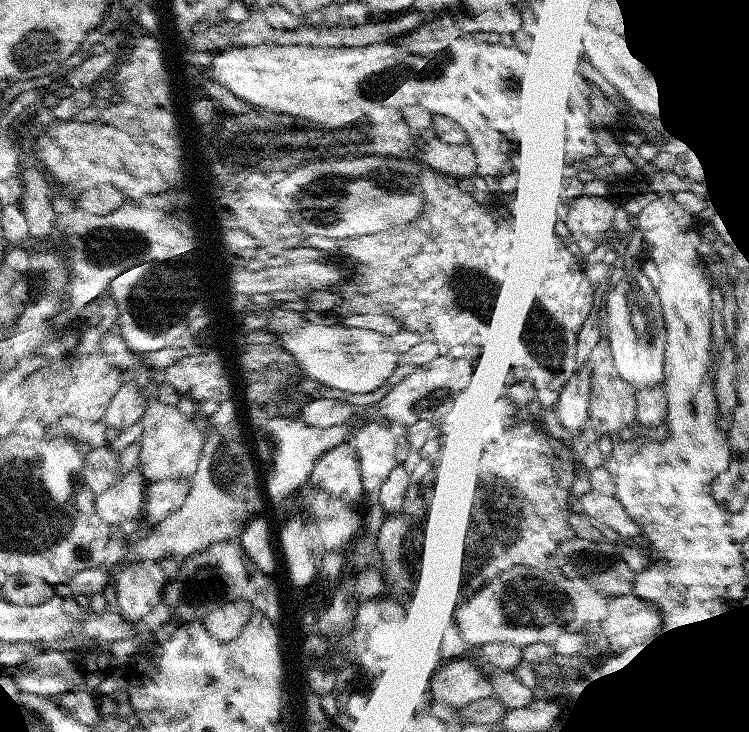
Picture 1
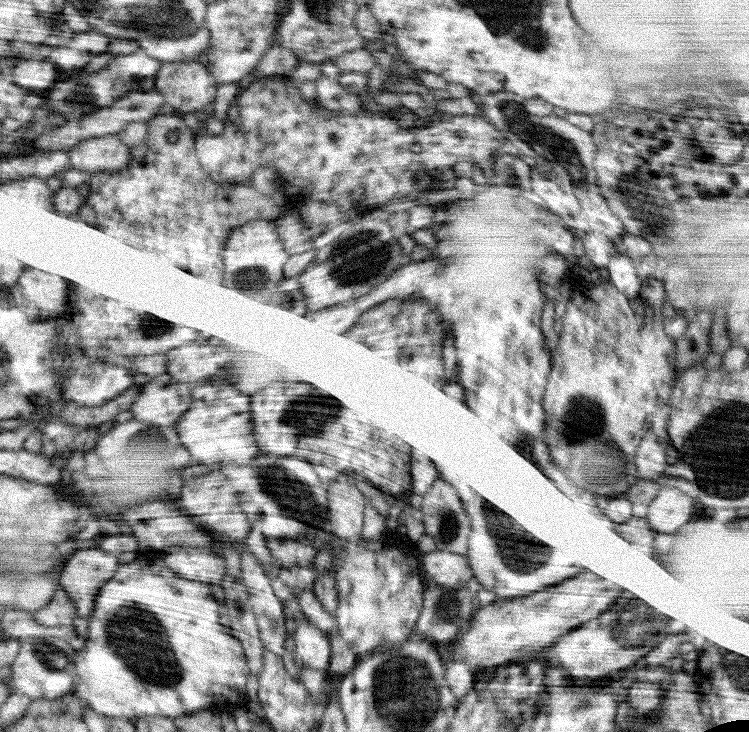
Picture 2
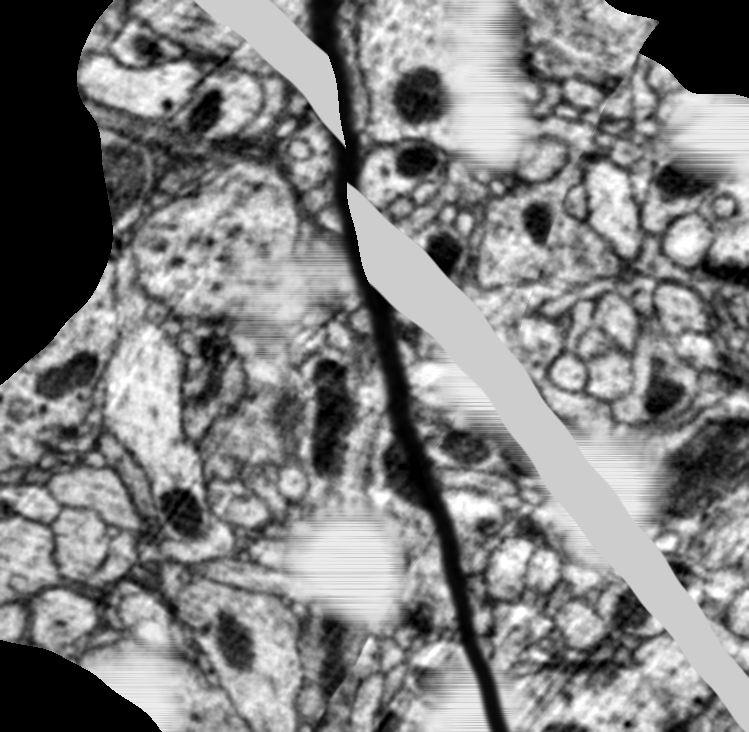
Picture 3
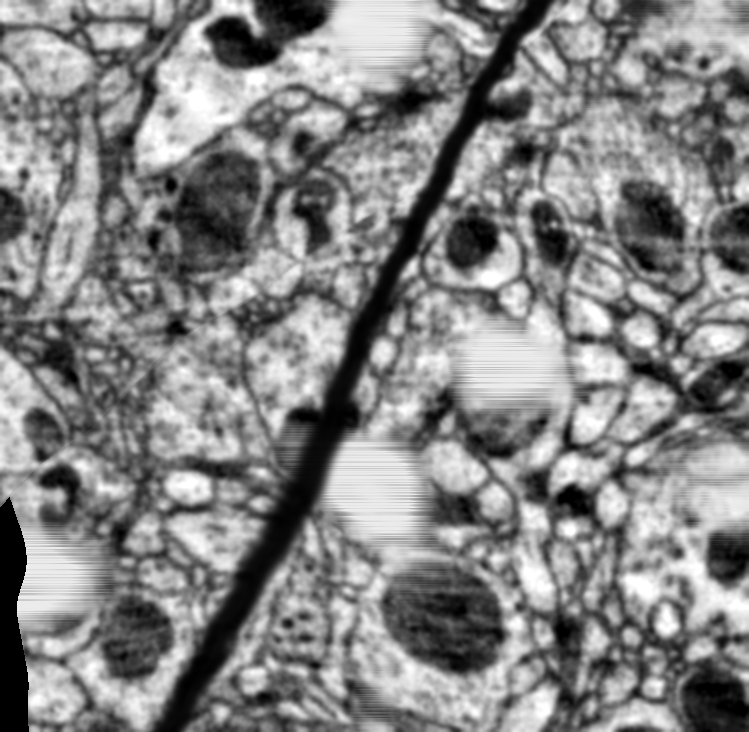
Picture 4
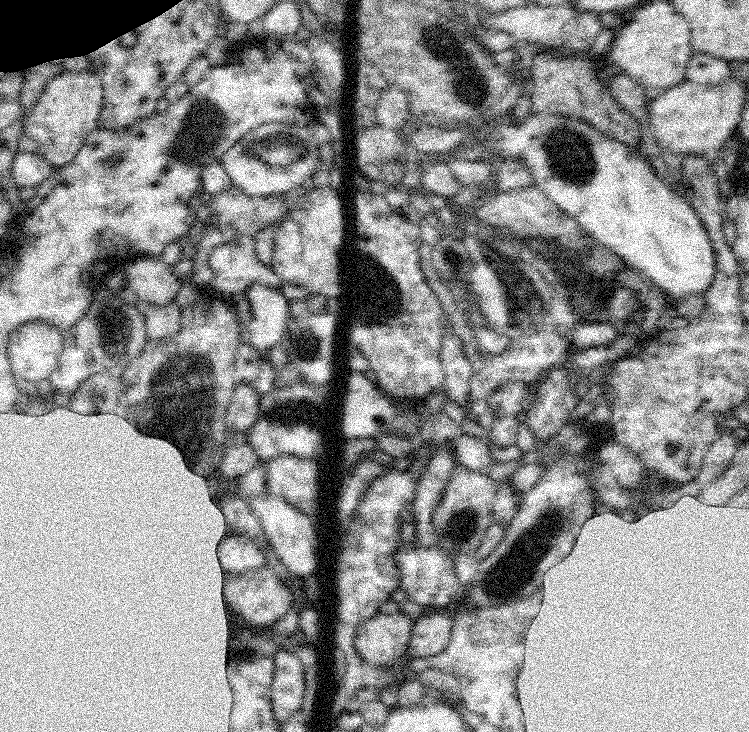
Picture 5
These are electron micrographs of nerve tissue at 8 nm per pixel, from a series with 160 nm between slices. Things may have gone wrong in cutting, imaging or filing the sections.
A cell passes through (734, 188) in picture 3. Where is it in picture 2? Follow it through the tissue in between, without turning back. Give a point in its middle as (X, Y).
(158, 642)

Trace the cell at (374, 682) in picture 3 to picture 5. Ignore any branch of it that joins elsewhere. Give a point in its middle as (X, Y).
(324, 55)

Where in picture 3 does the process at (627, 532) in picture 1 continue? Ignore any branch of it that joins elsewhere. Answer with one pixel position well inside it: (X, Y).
(582, 631)

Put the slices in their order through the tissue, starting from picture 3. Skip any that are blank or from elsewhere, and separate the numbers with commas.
3, 5, 1, 4, 2

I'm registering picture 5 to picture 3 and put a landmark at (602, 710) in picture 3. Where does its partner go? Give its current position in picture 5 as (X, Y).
(97, 228)

